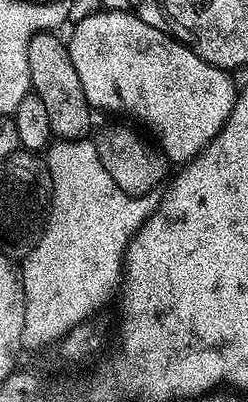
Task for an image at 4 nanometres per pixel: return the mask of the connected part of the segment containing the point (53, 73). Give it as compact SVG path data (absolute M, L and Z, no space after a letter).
M39 31L29 41L31 90L34 98L45 105L51 134L56 140L81 139L91 127L93 108L85 97L85 89L81 89L81 77L77 77L77 69L73 69L66 42L62 38L59 40L57 36L55 31Z

